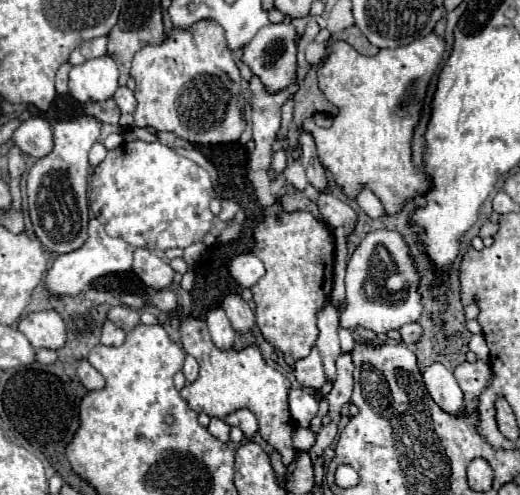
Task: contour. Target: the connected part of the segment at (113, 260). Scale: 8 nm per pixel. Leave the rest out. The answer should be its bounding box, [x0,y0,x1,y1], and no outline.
[45,219,135,297]

